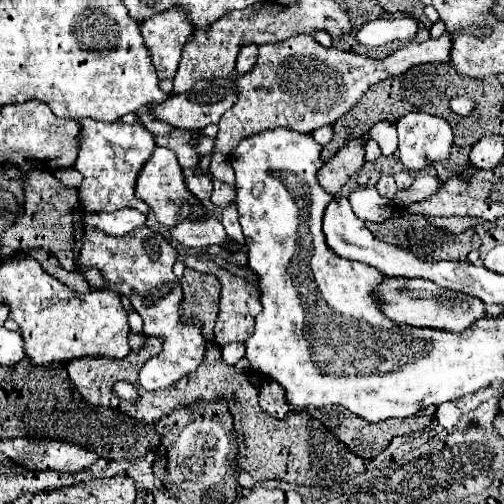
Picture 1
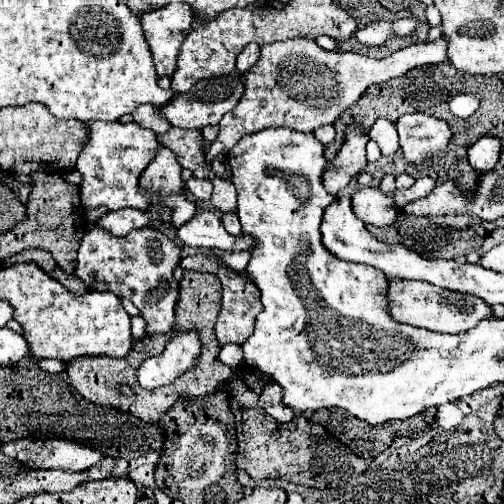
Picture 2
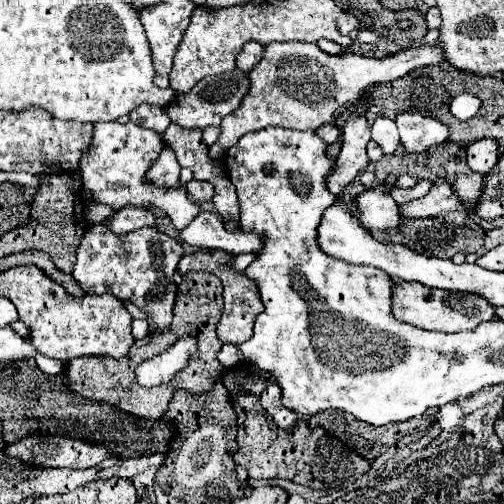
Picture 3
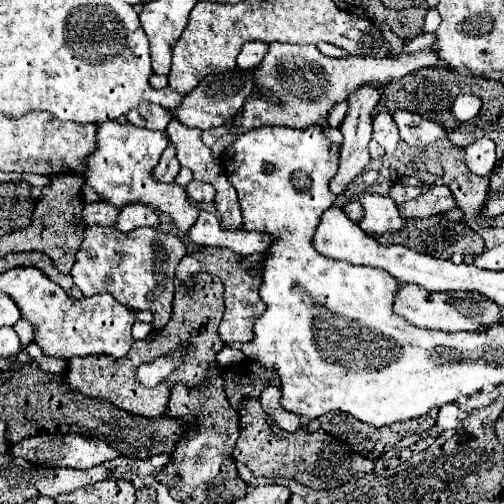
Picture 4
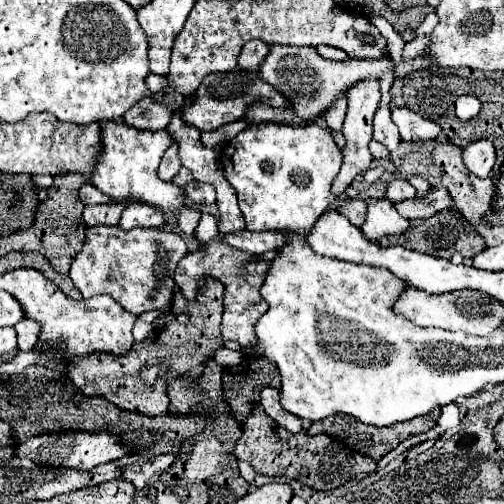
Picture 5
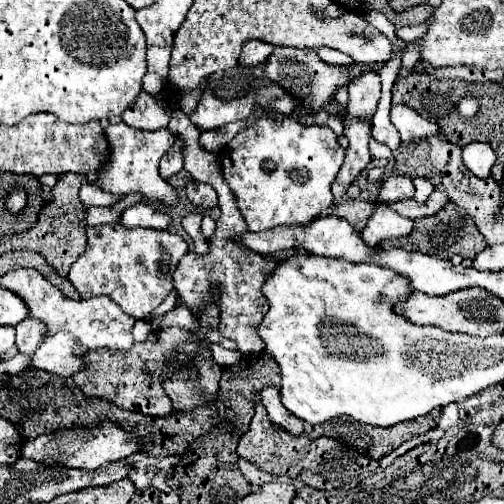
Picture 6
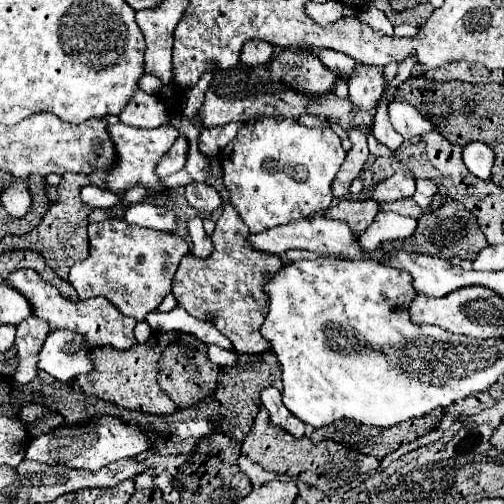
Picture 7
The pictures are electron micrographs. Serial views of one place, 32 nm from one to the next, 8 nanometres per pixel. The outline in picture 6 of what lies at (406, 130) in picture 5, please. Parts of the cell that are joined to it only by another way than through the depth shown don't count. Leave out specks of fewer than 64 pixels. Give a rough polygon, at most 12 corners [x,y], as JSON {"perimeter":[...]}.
{"perimeter":[[392,106],[390,118],[402,140],[440,134],[408,106]]}

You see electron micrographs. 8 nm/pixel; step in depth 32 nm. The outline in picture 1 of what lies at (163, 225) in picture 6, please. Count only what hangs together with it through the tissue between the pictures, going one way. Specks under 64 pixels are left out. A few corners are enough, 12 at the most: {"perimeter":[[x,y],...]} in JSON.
{"perimeter":[[134,208],[84,214],[84,228],[100,228],[108,236],[124,236],[144,226]]}

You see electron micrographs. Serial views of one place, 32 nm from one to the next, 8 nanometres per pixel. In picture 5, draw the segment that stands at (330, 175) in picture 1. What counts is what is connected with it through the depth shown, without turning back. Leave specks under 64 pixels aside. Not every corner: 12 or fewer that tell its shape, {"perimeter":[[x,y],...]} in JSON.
{"perimeter":[[378,80],[348,90],[342,168],[332,182],[340,196],[372,156]]}

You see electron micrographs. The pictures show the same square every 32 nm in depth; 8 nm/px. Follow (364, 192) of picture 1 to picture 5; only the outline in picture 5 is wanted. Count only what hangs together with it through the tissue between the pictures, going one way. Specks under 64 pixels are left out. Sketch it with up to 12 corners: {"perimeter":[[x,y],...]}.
{"perimeter":[[368,198],[361,230],[372,242],[400,234],[408,220],[392,200]]}

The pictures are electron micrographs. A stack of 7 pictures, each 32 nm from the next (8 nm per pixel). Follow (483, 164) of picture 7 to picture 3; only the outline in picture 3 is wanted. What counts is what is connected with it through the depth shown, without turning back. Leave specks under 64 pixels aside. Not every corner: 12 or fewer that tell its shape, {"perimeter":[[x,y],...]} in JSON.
{"perimeter":[[480,138],[466,148],[474,172],[486,176],[498,162],[498,142]]}

